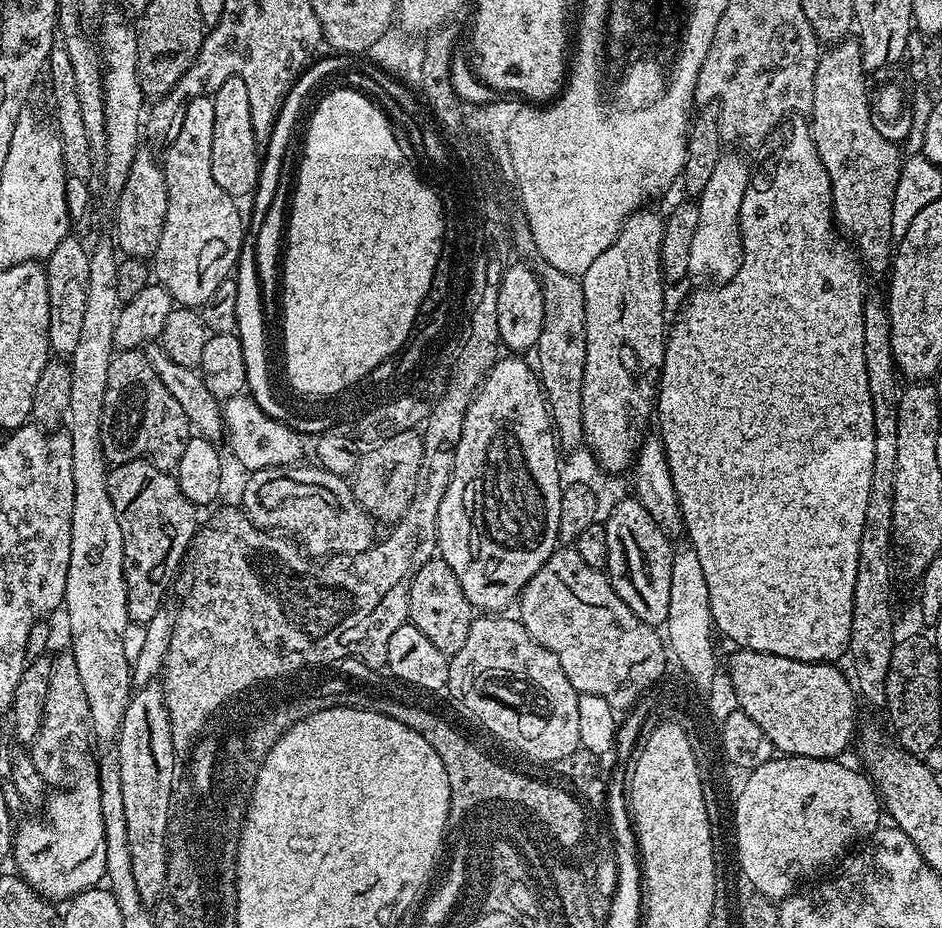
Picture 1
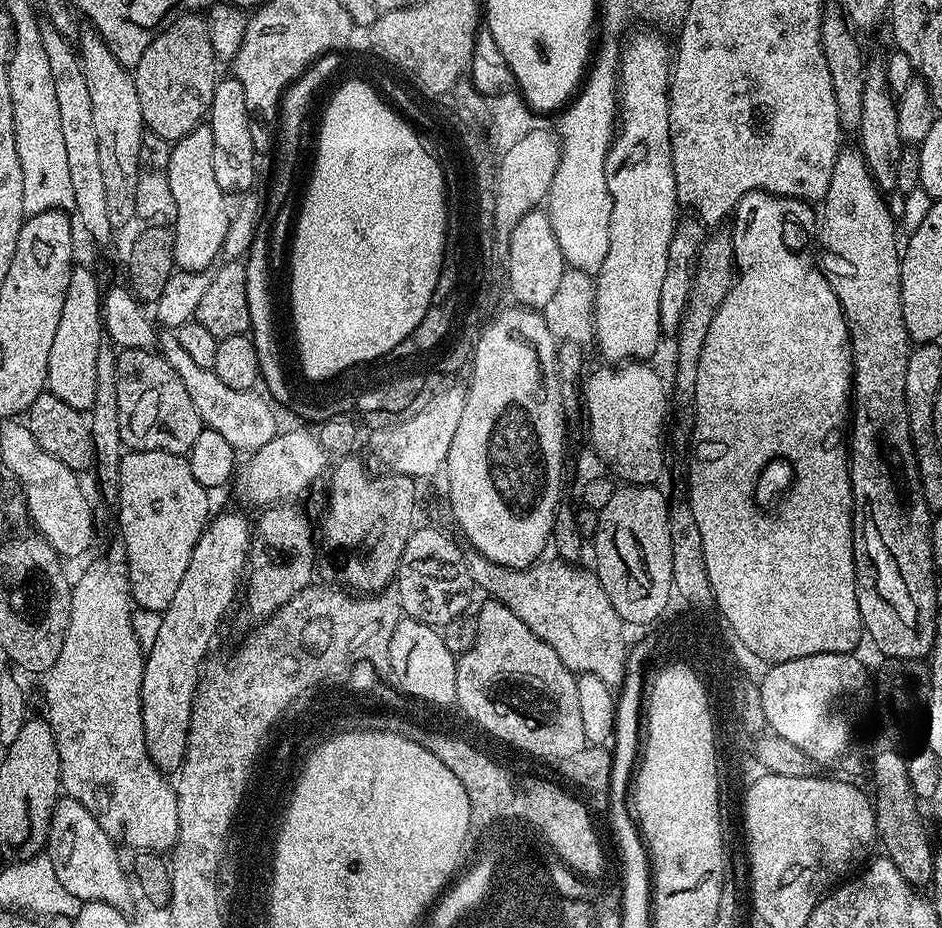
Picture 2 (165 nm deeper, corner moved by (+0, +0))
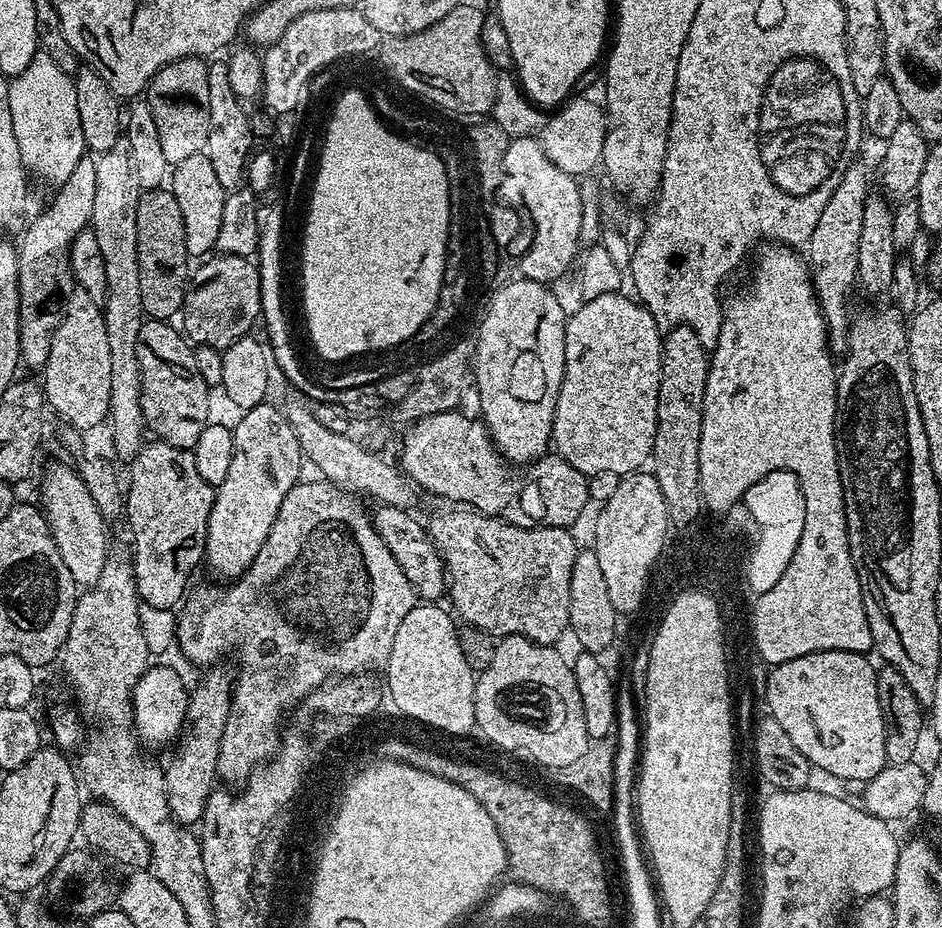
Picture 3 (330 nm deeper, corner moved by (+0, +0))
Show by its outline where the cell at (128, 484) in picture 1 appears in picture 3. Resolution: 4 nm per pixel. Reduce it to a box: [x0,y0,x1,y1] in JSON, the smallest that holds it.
[126,439,216,610]

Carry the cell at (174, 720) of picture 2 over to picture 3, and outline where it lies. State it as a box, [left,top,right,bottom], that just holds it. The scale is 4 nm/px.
[204,402,302,582]

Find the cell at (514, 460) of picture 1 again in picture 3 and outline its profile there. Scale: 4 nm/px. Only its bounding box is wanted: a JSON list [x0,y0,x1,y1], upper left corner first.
[474,278,566,466]

